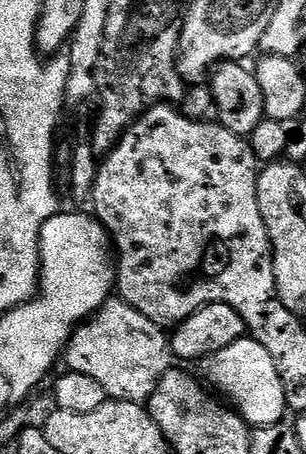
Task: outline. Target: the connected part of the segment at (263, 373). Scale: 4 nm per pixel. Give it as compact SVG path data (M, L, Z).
M244 336L236 343L232 343L232 347L216 351L216 355L206 358L204 368L207 377L205 380L238 410L247 425L251 427L276 425L285 418L282 416L287 416L284 383L280 379L280 371L276 371L272 355L268 355L268 351L264 351L264 347L253 337Z

